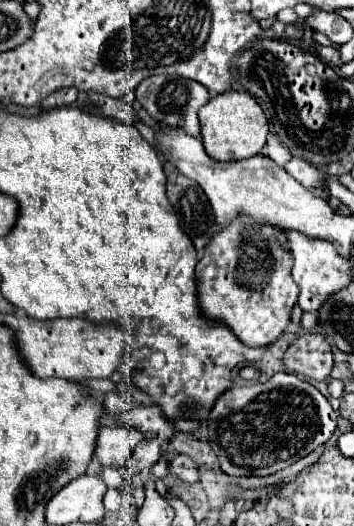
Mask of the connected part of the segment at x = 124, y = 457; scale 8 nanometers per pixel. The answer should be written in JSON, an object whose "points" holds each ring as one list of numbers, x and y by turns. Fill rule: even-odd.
{"points":[[102,426,96,444,96,460,102,466,126,466,136,446,136,434,126,426]]}

